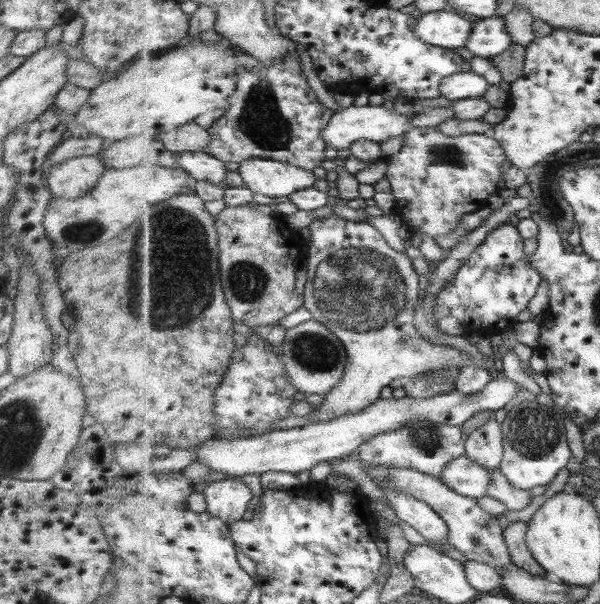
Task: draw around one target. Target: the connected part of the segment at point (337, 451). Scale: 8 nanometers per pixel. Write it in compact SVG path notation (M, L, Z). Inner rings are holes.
M495 377L487 384L485 390L475 394L463 394L453 390L435 398L391 398L377 400L373 406L359 412L339 418L309 423L303 427L286 430L271 430L267 434L239 437L236 439L215 438L195 447L196 461L208 466L215 472L233 476L260 475L263 472L290 472L297 476L300 472L311 471L319 463L330 462L334 458L346 458L349 454L359 452L360 446L383 434L393 432L416 420L430 420L439 424L463 426L469 418L485 410L497 411L505 408L517 396L517 383L507 377Z

